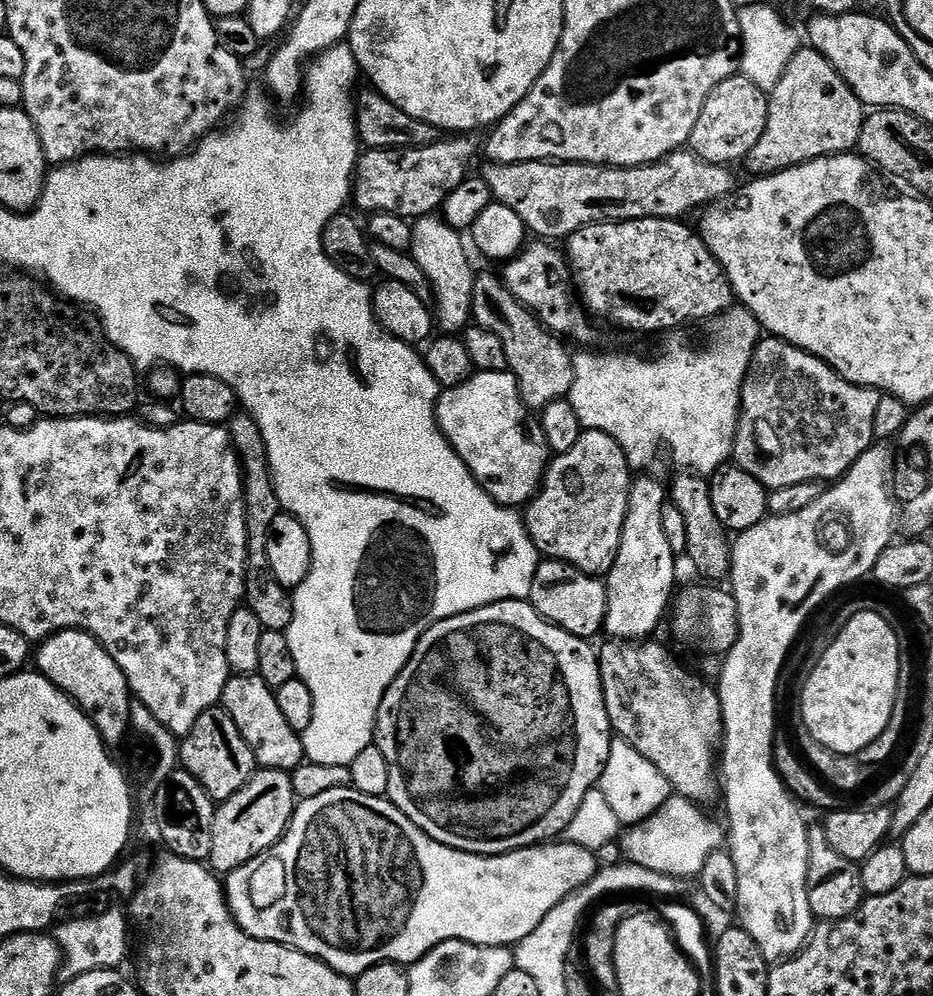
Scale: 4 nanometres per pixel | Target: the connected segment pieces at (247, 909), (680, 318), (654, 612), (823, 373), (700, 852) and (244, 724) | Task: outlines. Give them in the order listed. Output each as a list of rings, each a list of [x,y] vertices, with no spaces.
[[[345,786],[345,788],[328,788],[325,792],[310,797],[309,800],[301,799],[297,803],[296,812],[292,815],[292,821],[283,838],[258,858],[246,862],[238,870],[227,873],[226,899],[232,917],[246,934],[259,940],[269,940],[275,944],[284,944],[288,948],[296,948],[299,952],[305,952],[307,956],[313,956],[316,960],[329,964],[334,971],[340,972],[343,976],[355,978],[370,970],[370,966],[379,964],[411,966],[447,940],[461,940],[467,944],[491,948],[506,948],[520,944],[530,934],[534,934],[534,930],[538,930],[542,918],[546,918],[546,914],[550,914],[550,910],[554,910],[558,902],[562,902],[571,892],[578,890],[583,884],[590,882],[590,878],[596,876],[598,871],[596,859],[598,859],[597,853],[567,842],[545,842],[531,848],[520,848],[516,852],[507,852],[505,856],[479,856],[473,852],[454,850],[430,838],[421,828],[414,826],[414,822],[410,822],[410,818],[406,818],[402,810],[395,808],[391,800],[383,796],[362,794],[357,788]]]
[[[621,220],[619,222],[605,222],[602,224],[587,224],[585,228],[580,228],[573,236],[567,237],[566,255],[569,264],[572,265],[572,275],[574,277],[574,287],[582,301],[585,309],[593,317],[601,316],[604,320],[609,320],[612,324],[617,324],[620,328],[625,328],[628,332],[668,332],[671,328],[680,328],[683,324],[696,324],[699,320],[711,321],[722,312],[728,311],[734,304],[734,293],[732,284],[728,280],[728,275],[724,273],[722,265],[716,261],[714,254],[704,244],[703,238],[695,231],[687,228],[687,223],[678,220]]]
[[[640,474],[633,479],[632,489],[628,492],[628,509],[626,510],[626,522],[622,526],[622,542],[618,546],[618,558],[614,558],[614,566],[606,573],[606,583],[608,586],[608,605],[606,606],[606,618],[604,619],[603,631],[609,632],[609,637],[612,640],[630,640],[633,642],[644,642],[649,639],[648,636],[660,624],[660,619],[665,619],[666,609],[669,607],[670,601],[674,596],[674,589],[676,584],[676,562],[678,556],[671,552],[670,545],[665,537],[665,531],[662,530],[662,510],[666,503],[666,488],[659,484],[658,481],[652,477],[652,474]]]
[[[764,338],[757,344],[740,395],[740,421],[732,460],[746,474],[754,474],[769,490],[782,486],[798,486],[798,482],[823,480],[835,482],[845,476],[876,440],[874,413],[881,393],[874,388],[861,388],[842,378],[825,360],[811,356],[779,338]]]
[[[669,796],[661,808],[654,810],[650,818],[637,824],[629,824],[618,837],[618,848],[624,851],[623,859],[630,864],[646,866],[658,874],[681,878],[699,877],[702,866],[710,854],[721,851],[722,832],[708,821],[703,807],[687,800],[685,796]]]
[[[258,674],[251,676],[233,675],[224,687],[222,707],[234,718],[234,726],[238,726],[238,734],[250,746],[257,765],[279,772],[291,773],[300,763],[305,763],[304,741],[301,733],[295,732],[286,723],[281,708],[276,701],[276,693],[266,686],[266,682]]]

